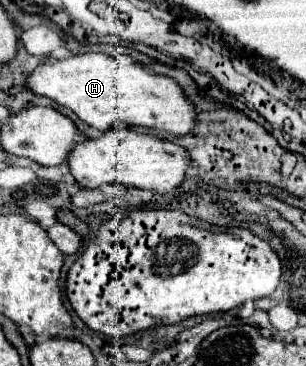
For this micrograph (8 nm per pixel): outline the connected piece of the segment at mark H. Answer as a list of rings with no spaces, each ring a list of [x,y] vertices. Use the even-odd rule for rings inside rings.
[[[85,53],[61,61],[49,59],[29,75],[27,85],[37,95],[69,107],[81,121],[97,131],[109,131],[123,121],[129,129],[181,137],[189,135],[189,131],[193,131],[193,123],[197,123],[197,109],[185,91],[181,91],[181,85],[165,75],[145,71],[145,67],[129,55],[111,57],[103,53]]]

